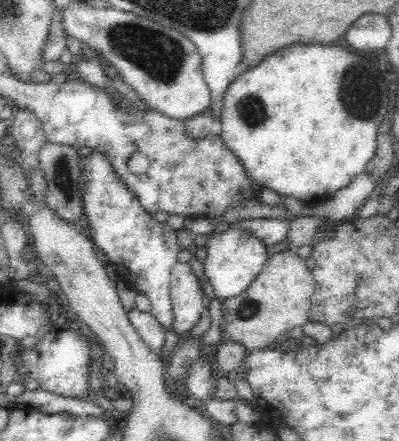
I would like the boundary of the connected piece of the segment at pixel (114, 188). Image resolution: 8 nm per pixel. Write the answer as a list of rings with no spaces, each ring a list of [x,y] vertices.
[[[94,150],[88,157],[82,157],[84,170],[82,191],[84,192],[83,208],[85,209],[85,232],[100,251],[104,251],[113,263],[117,279],[129,285],[134,291],[145,294],[151,302],[152,315],[163,323],[168,332],[172,331],[172,304],[170,299],[170,279],[174,264],[178,262],[178,238],[166,222],[159,223],[152,219],[153,214],[144,209],[140,199],[130,188],[124,178],[115,171],[111,158],[106,153]]]

